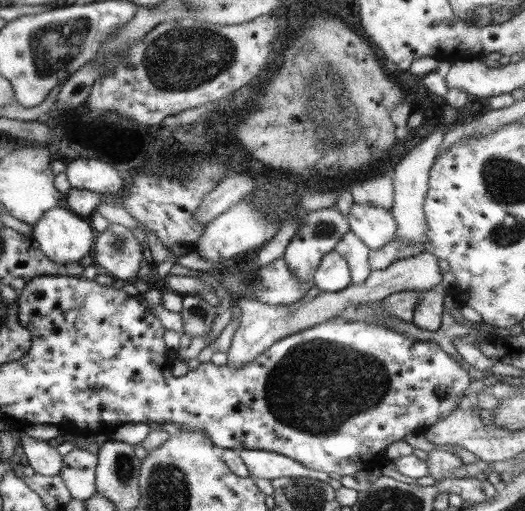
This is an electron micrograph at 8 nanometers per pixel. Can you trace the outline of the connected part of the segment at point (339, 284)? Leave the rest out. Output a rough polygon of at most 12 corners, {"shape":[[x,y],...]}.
{"shape":[[327,252],[312,275],[322,292],[349,285],[347,262]]}

